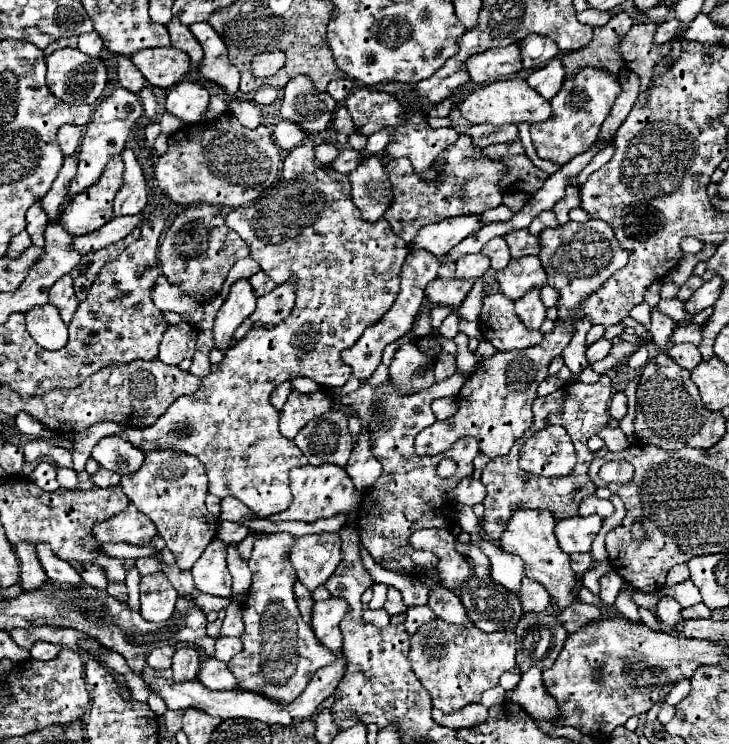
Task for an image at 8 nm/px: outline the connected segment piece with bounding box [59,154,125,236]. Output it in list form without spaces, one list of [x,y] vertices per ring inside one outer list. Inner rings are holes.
[[[121,154],[113,156],[101,174],[97,184],[89,186],[87,192],[81,192],[71,198],[71,202],[61,212],[61,226],[73,234],[89,234],[113,218],[113,198],[121,190],[123,180],[123,160]]]

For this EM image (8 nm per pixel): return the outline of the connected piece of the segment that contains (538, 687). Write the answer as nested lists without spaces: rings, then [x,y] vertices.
[[[529,668],[523,672],[519,686],[513,692],[507,692],[507,700],[521,704],[529,716],[535,720],[555,720],[557,718],[557,702],[547,694],[543,680],[541,680],[541,670],[539,668]]]

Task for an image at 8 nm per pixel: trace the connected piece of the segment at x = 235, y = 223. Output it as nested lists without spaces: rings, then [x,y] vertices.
[[[305,140],[303,144],[295,146],[295,148],[289,152],[289,156],[285,158],[285,162],[283,162],[281,180],[279,180],[275,186],[271,186],[269,192],[267,192],[261,200],[257,200],[257,204],[237,208],[237,210],[233,210],[233,212],[227,216],[227,220],[225,220],[227,226],[229,226],[231,230],[235,230],[235,232],[243,238],[243,242],[247,242],[247,246],[249,246],[249,250],[251,250],[251,258],[259,262],[261,270],[267,272],[269,278],[271,278],[275,284],[285,284],[285,280],[289,280],[291,276],[297,278],[297,292],[295,292],[295,294],[297,294],[297,300],[295,300],[295,308],[291,310],[291,314],[289,314],[281,324],[277,324],[277,326],[273,326],[273,328],[261,328],[261,326],[251,328],[251,332],[249,332],[241,342],[233,344],[233,346],[227,350],[227,354],[223,356],[223,360],[221,360],[219,364],[213,364],[213,366],[211,366],[211,374],[201,380],[201,388],[199,388],[195,394],[191,394],[191,396],[181,396],[179,400],[175,400],[175,402],[169,406],[169,410],[165,412],[165,416],[161,416],[153,426],[149,426],[149,428],[129,428],[129,430],[125,432],[125,434],[127,434],[127,440],[129,440],[133,446],[141,448],[143,452],[161,450],[161,448],[173,448],[173,450],[177,450],[177,452],[187,452],[187,454],[197,456],[197,458],[203,462],[203,466],[205,466],[205,472],[207,472],[207,478],[209,478],[209,492],[211,492],[211,494],[215,494],[215,496],[219,496],[219,498],[235,496],[235,498],[239,498],[245,506],[249,506],[249,510],[257,512],[261,518],[267,518],[267,516],[271,516],[271,514],[279,514],[279,512],[283,512],[283,510],[291,504],[289,478],[287,478],[287,476],[289,476],[289,470],[295,468],[295,466],[305,466],[305,464],[307,464],[303,452],[295,446],[295,442],[293,442],[293,440],[287,440],[285,436],[281,436],[281,432],[279,432],[279,412],[277,412],[277,410],[271,406],[271,402],[269,402],[271,392],[273,392],[279,384],[283,384],[285,380],[289,380],[291,376],[309,376],[309,378],[315,380],[319,386],[341,388],[341,386],[347,382],[347,378],[351,376],[351,368],[345,366],[345,362],[341,360],[341,352],[347,350],[347,348],[351,348],[351,346],[361,338],[363,330],[369,328],[373,322],[381,320],[381,318],[385,316],[385,312],[391,308],[393,300],[397,298],[397,292],[401,290],[401,288],[399,288],[401,266],[403,266],[403,262],[405,262],[405,256],[409,254],[409,244],[405,244],[397,234],[393,234],[393,230],[391,230],[391,226],[389,226],[387,220],[365,222],[365,220],[361,218],[359,208],[351,202],[351,184],[349,184],[349,178],[347,178],[345,174],[339,174],[339,172],[335,172],[335,170],[331,170],[331,168],[325,168],[321,162],[317,162],[315,156],[313,156],[313,146],[315,146],[315,144],[313,144],[311,140]]]

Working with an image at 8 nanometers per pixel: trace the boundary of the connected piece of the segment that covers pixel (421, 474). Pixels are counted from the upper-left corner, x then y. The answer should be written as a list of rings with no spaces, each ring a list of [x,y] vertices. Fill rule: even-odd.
[[[461,372],[449,376],[443,382],[433,384],[427,390],[415,394],[399,394],[389,392],[381,394],[373,386],[363,384],[357,392],[345,394],[341,398],[341,406],[347,410],[347,416],[357,416],[361,426],[371,434],[371,452],[383,464],[383,472],[379,480],[365,492],[363,502],[357,512],[357,532],[361,536],[361,544],[369,550],[375,562],[381,560],[399,560],[403,554],[409,554],[415,564],[423,568],[435,568],[437,556],[431,552],[417,552],[409,544],[409,536],[423,528],[449,528],[453,526],[449,504],[445,500],[445,492],[455,488],[455,484],[473,474],[473,458],[479,454],[479,444],[473,438],[461,438],[439,456],[419,456],[413,448],[413,440],[417,432],[425,426],[435,424],[435,414],[431,412],[431,400],[443,396],[457,396],[463,386],[465,376]],[[445,458],[457,462],[457,472],[449,478],[437,476],[437,464]]]

